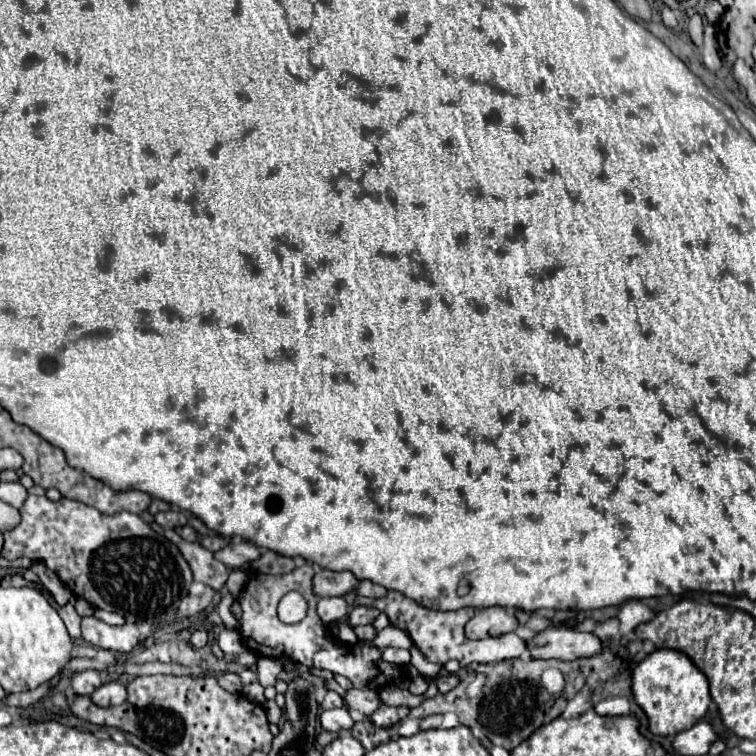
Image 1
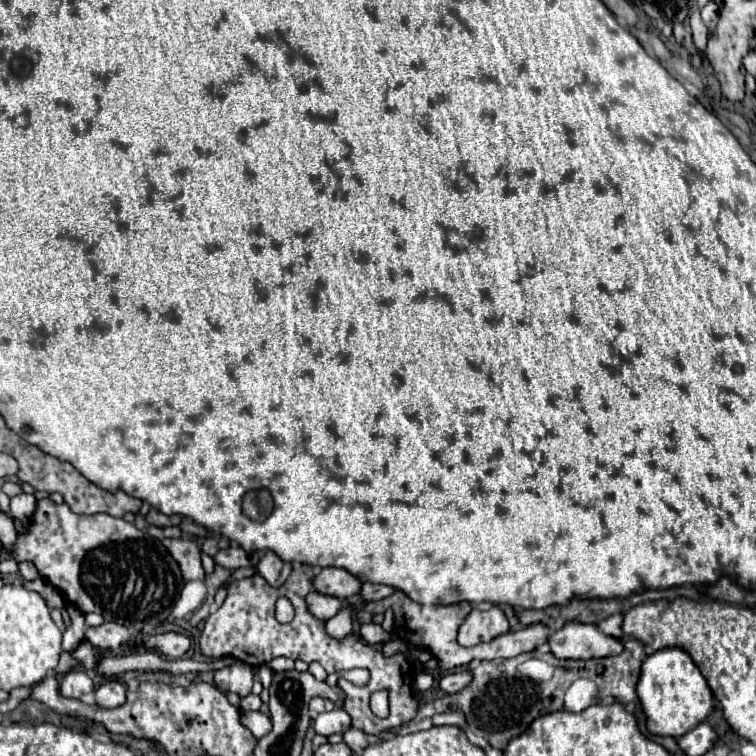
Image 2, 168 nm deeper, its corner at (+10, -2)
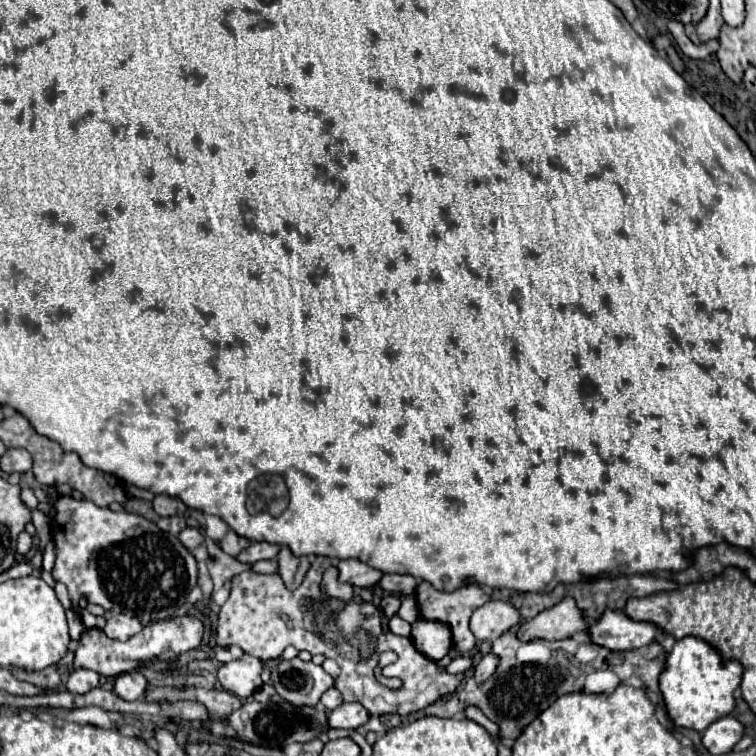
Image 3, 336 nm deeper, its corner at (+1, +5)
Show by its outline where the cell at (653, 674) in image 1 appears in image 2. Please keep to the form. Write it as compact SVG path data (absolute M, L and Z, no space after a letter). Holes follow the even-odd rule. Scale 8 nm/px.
M661 649L645 657L637 681L637 697L647 717L647 729L653 735L681 737L691 731L697 723L705 721L713 709L713 695L699 673L697 665L683 649Z

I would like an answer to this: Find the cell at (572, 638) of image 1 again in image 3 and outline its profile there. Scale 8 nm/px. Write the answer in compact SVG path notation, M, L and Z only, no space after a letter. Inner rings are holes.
M606 610L598 622L590 626L592 642L608 650L632 650L664 640L664 632L652 622L636 622L624 612Z

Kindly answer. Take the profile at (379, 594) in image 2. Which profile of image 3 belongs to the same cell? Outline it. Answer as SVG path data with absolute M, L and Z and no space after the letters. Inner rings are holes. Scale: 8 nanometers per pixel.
M384 574L380 586L390 594L414 594L418 580L410 574Z

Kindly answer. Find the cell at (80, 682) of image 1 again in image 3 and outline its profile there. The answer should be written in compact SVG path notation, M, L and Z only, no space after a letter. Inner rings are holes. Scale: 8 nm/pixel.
M80 668L80 670L72 670L68 680L66 680L66 690L72 692L72 694L86 694L90 692L92 688L96 688L100 682L98 682L98 674L94 670L86 670L86 668Z

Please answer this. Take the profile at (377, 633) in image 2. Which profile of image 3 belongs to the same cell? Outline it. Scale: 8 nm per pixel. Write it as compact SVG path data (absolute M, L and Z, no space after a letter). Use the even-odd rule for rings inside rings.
M392 616L388 622L388 628L398 636L410 636L410 630L412 630L412 626L406 620L402 620L400 616Z

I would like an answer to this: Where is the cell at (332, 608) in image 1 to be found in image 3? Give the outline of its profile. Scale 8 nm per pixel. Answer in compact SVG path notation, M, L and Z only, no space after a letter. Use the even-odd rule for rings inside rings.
M330 566L330 568L324 572L322 590L324 590L330 598L338 598L338 600L344 600L344 602L348 602L348 600L352 598L352 586L338 580L338 568L336 568L336 566Z

